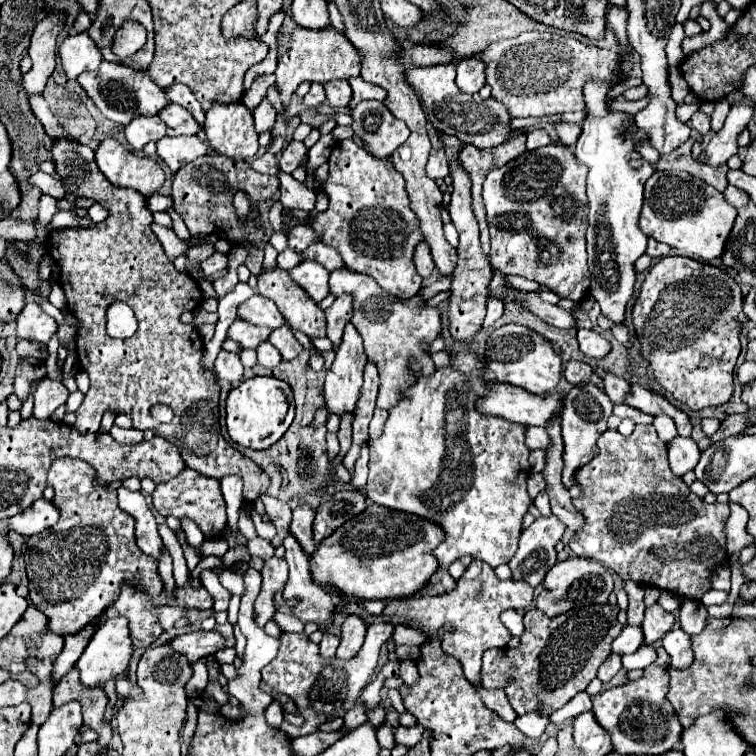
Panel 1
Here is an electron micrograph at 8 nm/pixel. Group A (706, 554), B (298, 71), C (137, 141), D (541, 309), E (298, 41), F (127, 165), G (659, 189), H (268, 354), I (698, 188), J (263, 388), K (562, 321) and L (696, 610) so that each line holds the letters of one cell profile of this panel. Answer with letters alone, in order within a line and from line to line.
A
B E
C
D K
F
G I
H
J
L

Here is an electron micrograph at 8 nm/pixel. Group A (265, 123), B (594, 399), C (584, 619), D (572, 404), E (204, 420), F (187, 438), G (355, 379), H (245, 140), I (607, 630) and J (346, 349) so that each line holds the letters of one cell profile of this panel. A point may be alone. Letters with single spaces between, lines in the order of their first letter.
A
B D
C I
E F
G J
H

